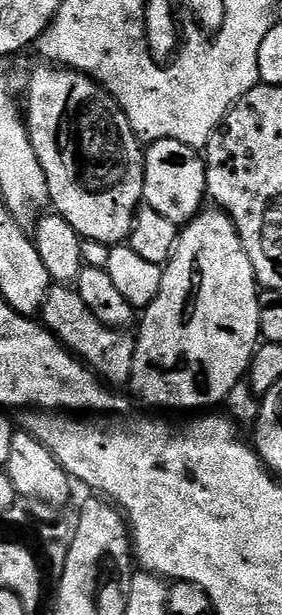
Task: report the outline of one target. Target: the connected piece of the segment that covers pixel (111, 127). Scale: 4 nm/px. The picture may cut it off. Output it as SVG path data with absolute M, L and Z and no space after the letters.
M60 66L41 67L45 68L37 68L29 76L29 85L25 88L25 104L23 100L23 119L25 128L29 131L31 146L39 158L39 166L47 178L47 190L49 191L49 202L52 211L56 215L62 216L67 222L71 222L71 226L75 226L75 230L81 235L82 240L94 240L110 246L124 245L131 234L131 226L133 225L135 214L138 208L142 207L145 198L145 154L142 141L138 140L133 133L131 122L127 118L125 111L117 105L117 99L110 96L92 78L84 76L82 72L75 72L71 68L62 68Z

